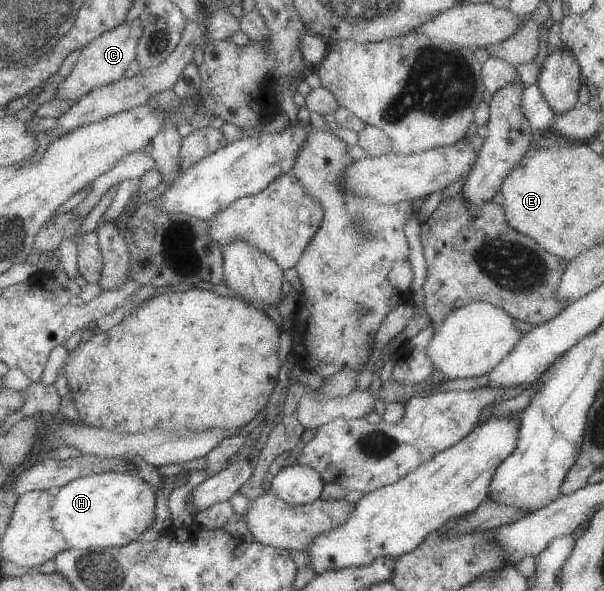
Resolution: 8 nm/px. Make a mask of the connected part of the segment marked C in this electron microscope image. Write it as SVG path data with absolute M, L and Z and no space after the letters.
M141 20L126 21L102 36L95 38L93 42L85 46L79 54L79 60L69 76L59 84L56 99L58 101L71 102L89 94L95 88L107 86L122 80L133 71L137 58L138 41L143 35Z

